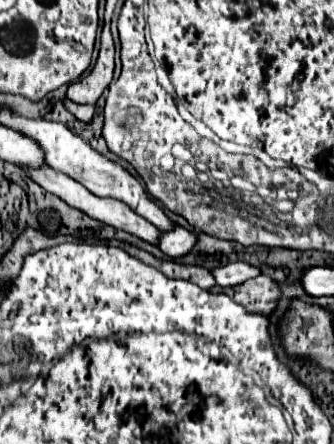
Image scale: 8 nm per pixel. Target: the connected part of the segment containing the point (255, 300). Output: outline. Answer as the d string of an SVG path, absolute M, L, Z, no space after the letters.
M260 275L258 279L252 279L252 281L246 281L238 287L214 287L210 291L224 291L226 295L230 295L236 303L240 305L246 305L248 309L256 309L256 311L264 311L266 315L274 313L276 307L278 307L278 301L280 301L280 289L278 289L278 283L272 281L270 277L266 275Z

